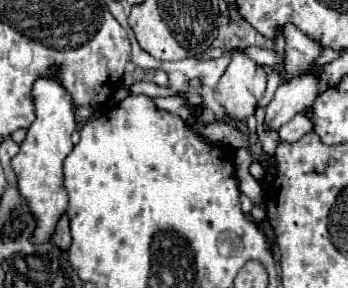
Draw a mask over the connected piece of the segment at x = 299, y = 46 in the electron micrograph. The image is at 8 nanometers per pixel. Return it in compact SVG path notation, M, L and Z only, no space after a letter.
M287 23L283 27L285 37L285 63L283 63L283 75L285 81L301 77L301 75L315 75L319 77L323 67L315 63L315 59L321 55L323 47L315 39L309 39L301 29Z

